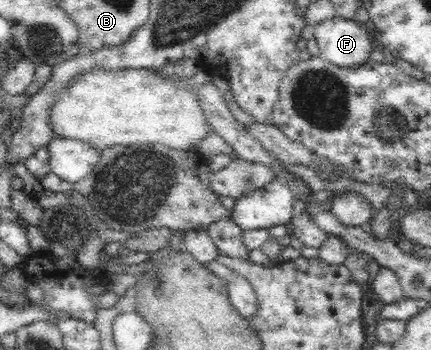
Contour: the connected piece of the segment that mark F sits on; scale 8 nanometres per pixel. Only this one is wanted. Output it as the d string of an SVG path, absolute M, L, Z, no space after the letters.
M334 16L332 19L317 23L313 35L319 45L320 56L338 67L358 67L370 60L372 32L353 19Z

